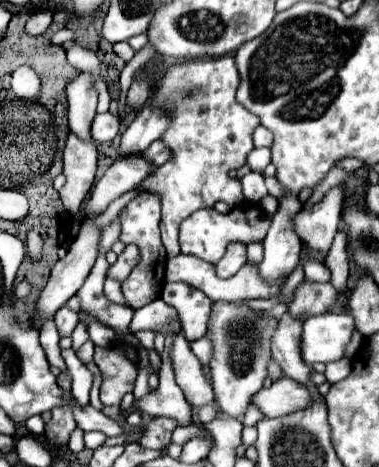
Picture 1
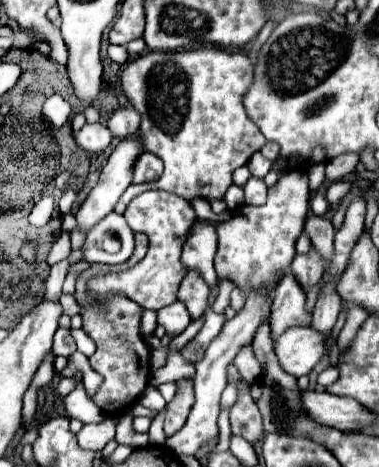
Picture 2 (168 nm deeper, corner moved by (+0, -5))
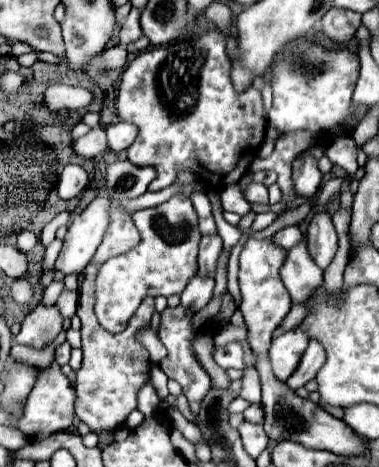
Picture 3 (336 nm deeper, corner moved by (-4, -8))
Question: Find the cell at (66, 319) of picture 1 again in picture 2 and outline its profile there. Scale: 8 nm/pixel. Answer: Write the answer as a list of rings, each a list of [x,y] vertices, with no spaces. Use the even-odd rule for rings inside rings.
[[[57,329],[55,339],[53,339],[53,355],[69,357],[75,351],[77,351],[77,347],[75,347],[75,341],[73,341],[69,329]]]

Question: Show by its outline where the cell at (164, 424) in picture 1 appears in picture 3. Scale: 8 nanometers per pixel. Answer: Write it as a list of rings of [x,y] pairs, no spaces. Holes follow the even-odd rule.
[[[183,306],[165,308],[165,312],[161,314],[159,338],[161,338],[161,342],[165,344],[165,348],[167,348],[169,354],[161,360],[159,366],[161,366],[161,370],[163,370],[169,378],[173,378],[173,380],[177,380],[177,382],[181,384],[183,394],[185,394],[185,398],[189,400],[189,408],[191,408],[193,416],[197,416],[203,398],[205,398],[207,392],[211,390],[211,380],[209,380],[207,372],[205,372],[205,370],[199,366],[199,362],[195,360],[193,350],[191,350],[191,342],[193,342],[193,338],[197,336],[197,332],[191,330],[191,316],[193,316],[193,312],[185,312]]]

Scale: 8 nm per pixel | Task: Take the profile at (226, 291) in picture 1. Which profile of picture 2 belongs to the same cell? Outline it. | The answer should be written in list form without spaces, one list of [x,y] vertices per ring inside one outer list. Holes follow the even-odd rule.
[[[197,219],[183,245],[183,265],[187,271],[197,269],[209,287],[217,284],[218,276],[213,267],[213,255],[217,253],[217,233],[209,221]]]

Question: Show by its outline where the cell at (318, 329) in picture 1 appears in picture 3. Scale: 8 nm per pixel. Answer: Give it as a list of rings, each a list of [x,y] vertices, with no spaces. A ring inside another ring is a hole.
[[[293,328],[273,340],[271,364],[273,364],[273,372],[279,380],[287,380],[295,372],[307,344],[309,344],[309,334],[303,332],[301,328]]]

